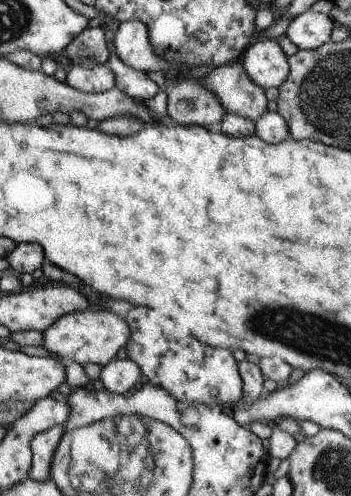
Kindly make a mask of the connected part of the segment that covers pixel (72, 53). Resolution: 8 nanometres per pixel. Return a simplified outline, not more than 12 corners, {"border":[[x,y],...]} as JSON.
{"border":[[101,27],[84,28],[63,49],[72,65],[106,64]]}

